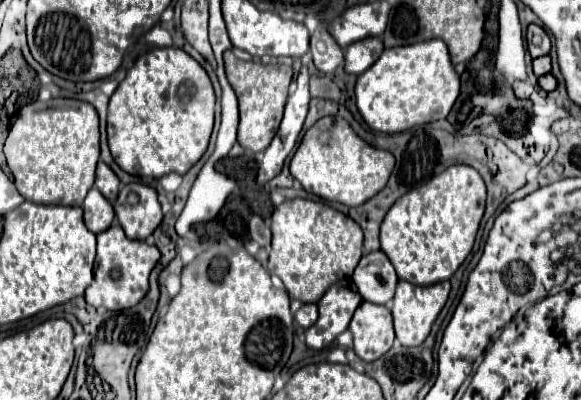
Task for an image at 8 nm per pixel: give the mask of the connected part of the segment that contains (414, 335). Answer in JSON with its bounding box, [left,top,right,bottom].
[392,281,450,347]

